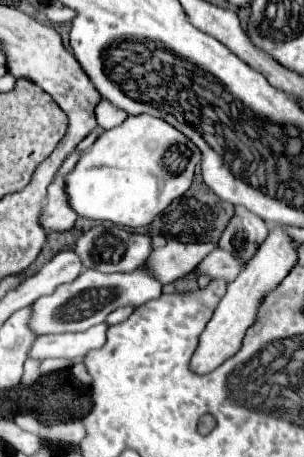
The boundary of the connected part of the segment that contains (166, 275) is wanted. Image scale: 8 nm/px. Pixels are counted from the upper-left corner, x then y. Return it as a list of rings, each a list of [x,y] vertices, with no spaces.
[[[169,242],[163,248],[157,248],[151,252],[151,256],[147,258],[147,270],[161,280],[161,284],[169,284],[185,274],[189,274],[193,268],[199,266],[199,262],[213,252],[215,248],[219,248],[213,242]]]

